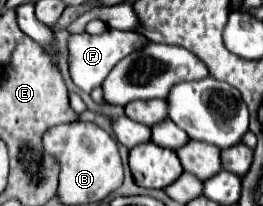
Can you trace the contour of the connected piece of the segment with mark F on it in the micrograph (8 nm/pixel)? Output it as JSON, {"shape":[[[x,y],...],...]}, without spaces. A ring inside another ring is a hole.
{"shape":[[[106,29],[102,35],[88,35],[88,33],[70,35],[68,37],[68,71],[70,71],[74,85],[80,87],[82,91],[90,93],[94,87],[102,85],[102,81],[106,79],[110,69],[120,59],[124,59],[132,51],[138,51],[146,43],[148,43],[148,39],[138,35],[136,31],[118,31],[118,29]]]}

